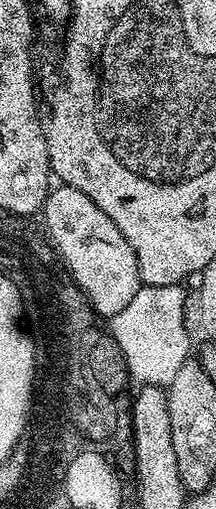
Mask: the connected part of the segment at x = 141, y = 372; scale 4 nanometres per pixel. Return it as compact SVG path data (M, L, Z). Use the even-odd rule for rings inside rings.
M146 285L130 299L130 304L122 307L118 315L110 318L110 332L124 356L129 378L140 385L158 385L166 387L178 375L178 367L190 359L188 353L188 325L184 322L184 308L188 305L188 297L184 294L185 286L179 285Z

